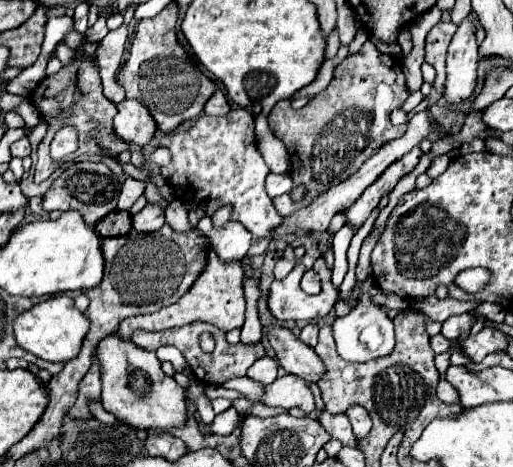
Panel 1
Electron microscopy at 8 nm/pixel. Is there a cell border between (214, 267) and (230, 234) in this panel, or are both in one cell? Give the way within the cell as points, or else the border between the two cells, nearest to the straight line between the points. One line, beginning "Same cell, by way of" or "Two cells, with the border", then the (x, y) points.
Two cells, with the border (204, 236), (211, 239), (217, 255), (223, 261), (240, 260)

